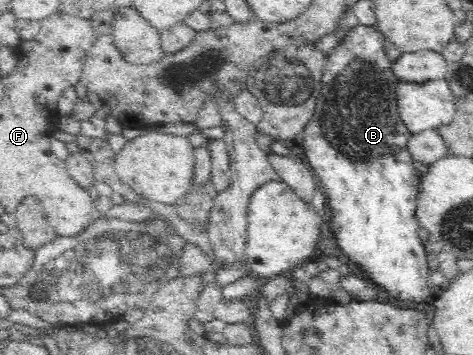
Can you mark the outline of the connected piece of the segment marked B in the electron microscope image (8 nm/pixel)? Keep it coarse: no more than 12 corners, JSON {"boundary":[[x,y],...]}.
{"boundary":[[385,37],[329,52],[301,146],[343,255],[423,303],[421,175]]}

